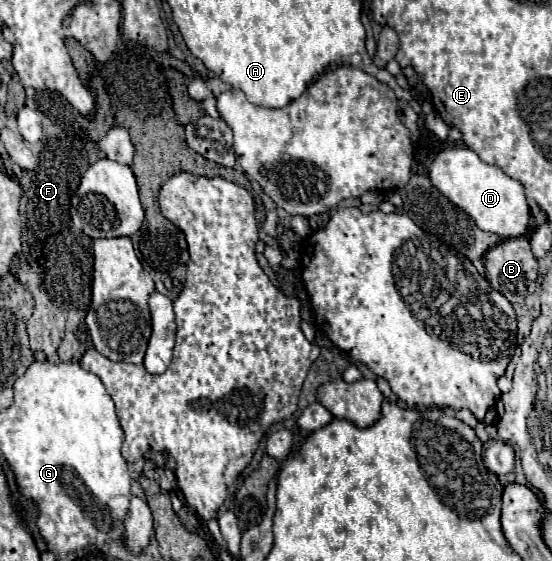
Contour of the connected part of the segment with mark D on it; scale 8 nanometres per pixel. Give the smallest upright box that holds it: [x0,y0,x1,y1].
[428,145,530,239]

